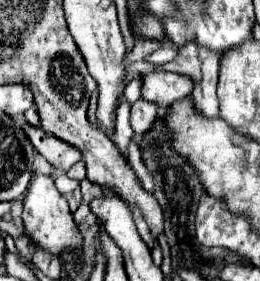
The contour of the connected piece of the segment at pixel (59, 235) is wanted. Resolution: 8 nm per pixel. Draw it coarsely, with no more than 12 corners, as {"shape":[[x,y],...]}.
{"shape":[[34,172],[24,232],[56,256],[82,242],[50,174]]}

